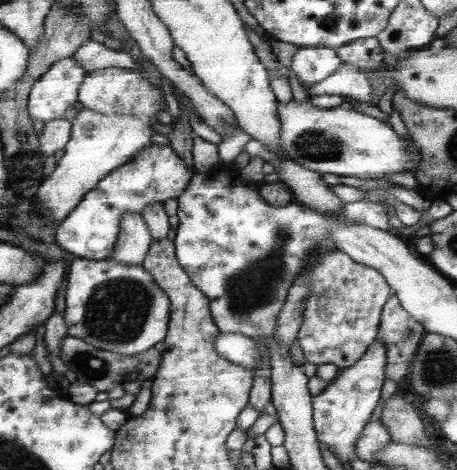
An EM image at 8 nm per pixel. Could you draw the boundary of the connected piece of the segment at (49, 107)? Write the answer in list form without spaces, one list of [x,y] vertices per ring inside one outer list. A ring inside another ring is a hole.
[[[74,56],[55,62],[32,87],[29,98],[29,113],[32,120],[41,120],[46,125],[54,120],[67,118],[79,101],[79,90],[86,78],[83,66],[77,63]]]

